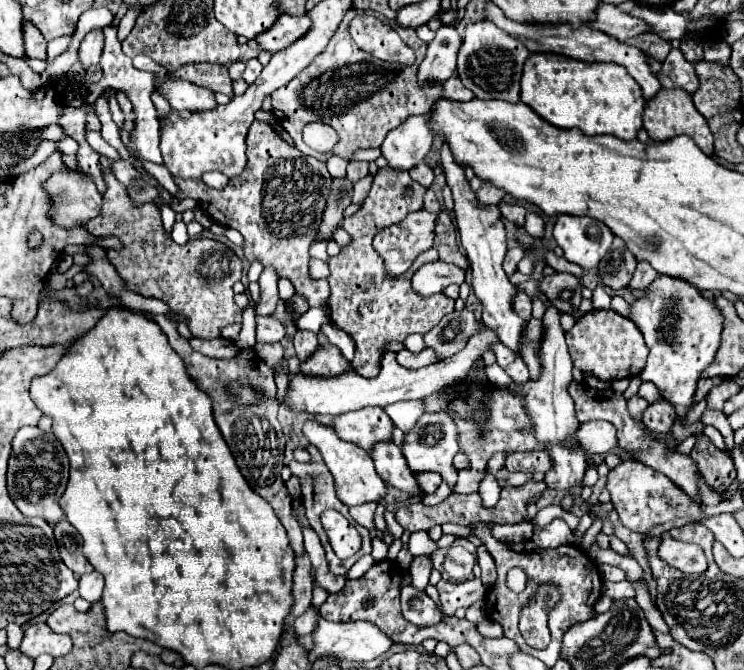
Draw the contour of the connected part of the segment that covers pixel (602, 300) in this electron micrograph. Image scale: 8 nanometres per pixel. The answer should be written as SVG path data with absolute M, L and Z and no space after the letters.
M600 285L594 289L592 305L594 305L594 309L610 309L610 295Z

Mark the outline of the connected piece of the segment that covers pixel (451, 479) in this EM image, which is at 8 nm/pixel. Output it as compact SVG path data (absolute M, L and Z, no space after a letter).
M424 413L416 421L416 425L404 435L404 445L402 445L402 455L410 467L412 473L422 473L422 471L436 471L442 475L442 479L448 483L450 489L456 485L456 475L458 471L452 465L452 457L458 453L458 433L454 423L450 423L448 415L432 415Z

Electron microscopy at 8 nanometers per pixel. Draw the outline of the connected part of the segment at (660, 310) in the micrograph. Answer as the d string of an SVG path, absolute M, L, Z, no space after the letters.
M660 275L648 289L648 297L630 305L632 321L642 331L650 349L648 361L640 377L658 387L664 401L668 401L680 423L686 421L688 411L694 407L694 393L700 373L714 361L720 343L722 315L714 309L714 303L704 299L696 287L682 283L682 279L670 279Z

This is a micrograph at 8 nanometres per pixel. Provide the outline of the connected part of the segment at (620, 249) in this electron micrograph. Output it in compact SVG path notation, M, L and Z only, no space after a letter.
M614 237L608 253L602 257L602 263L600 263L602 285L610 287L612 291L620 291L620 289L628 287L628 283L636 271L636 263L638 261L626 249L622 239Z

